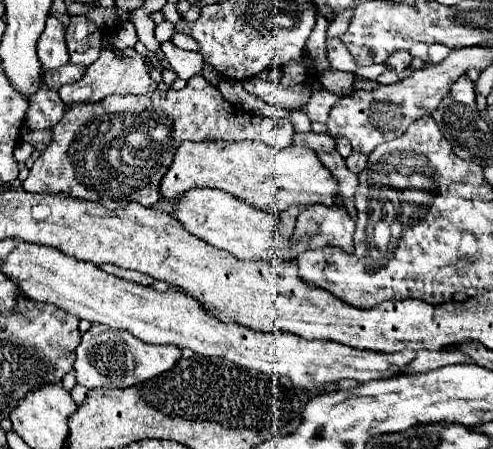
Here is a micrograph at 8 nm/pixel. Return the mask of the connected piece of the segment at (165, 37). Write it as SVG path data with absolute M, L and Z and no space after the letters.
M163 21L163 23L159 23L157 25L157 29L155 29L155 35L157 35L157 39L159 41L169 41L171 37L173 37L173 23L171 21Z

